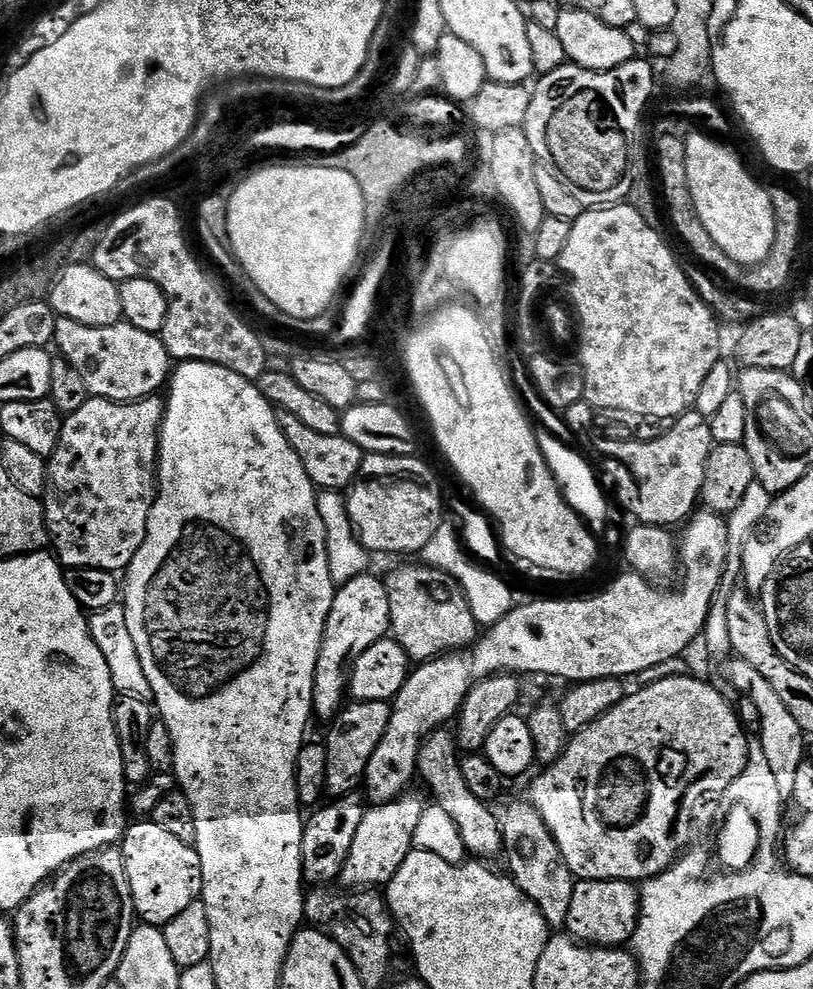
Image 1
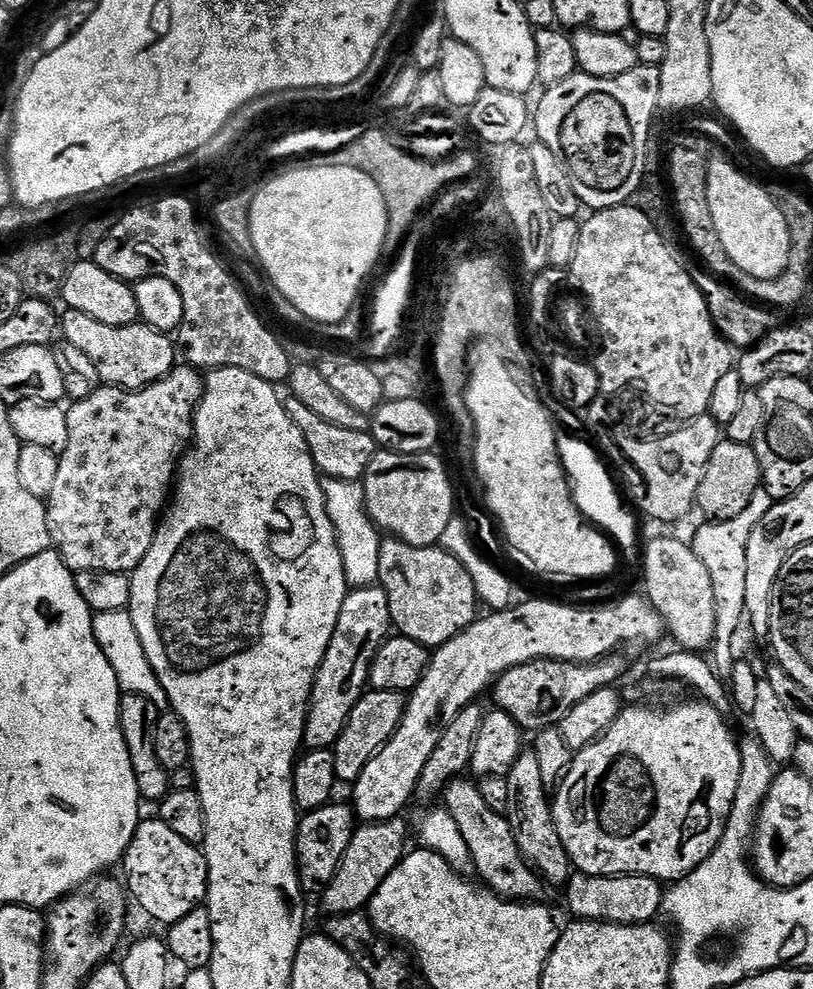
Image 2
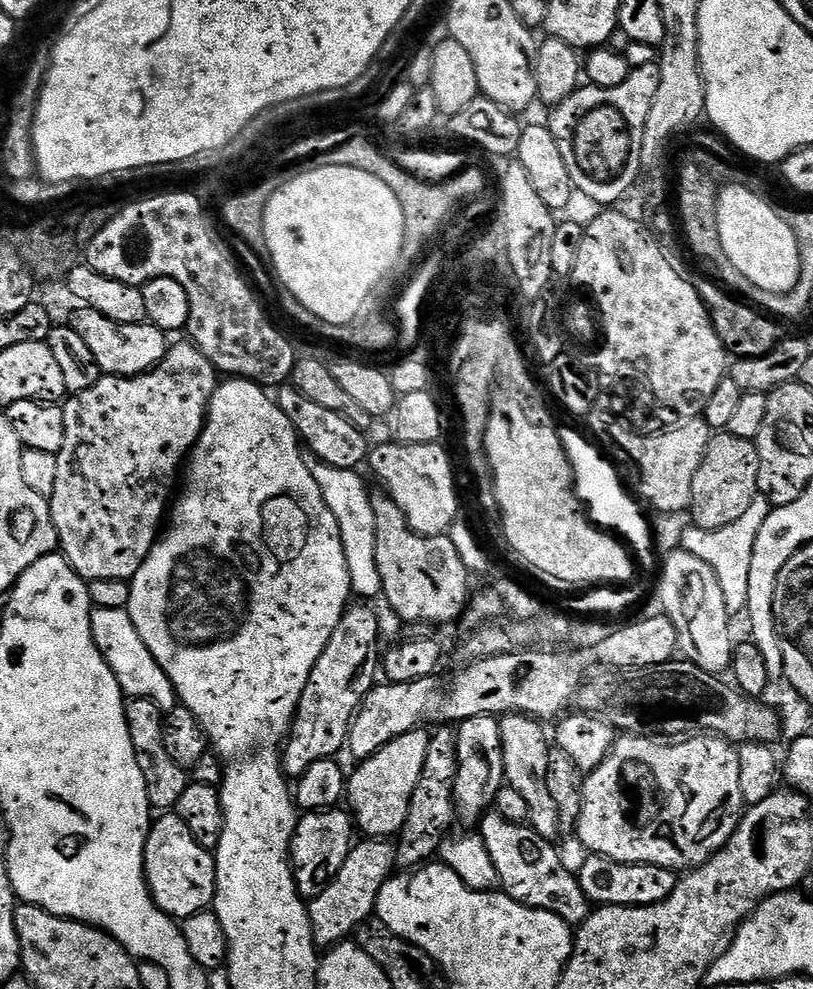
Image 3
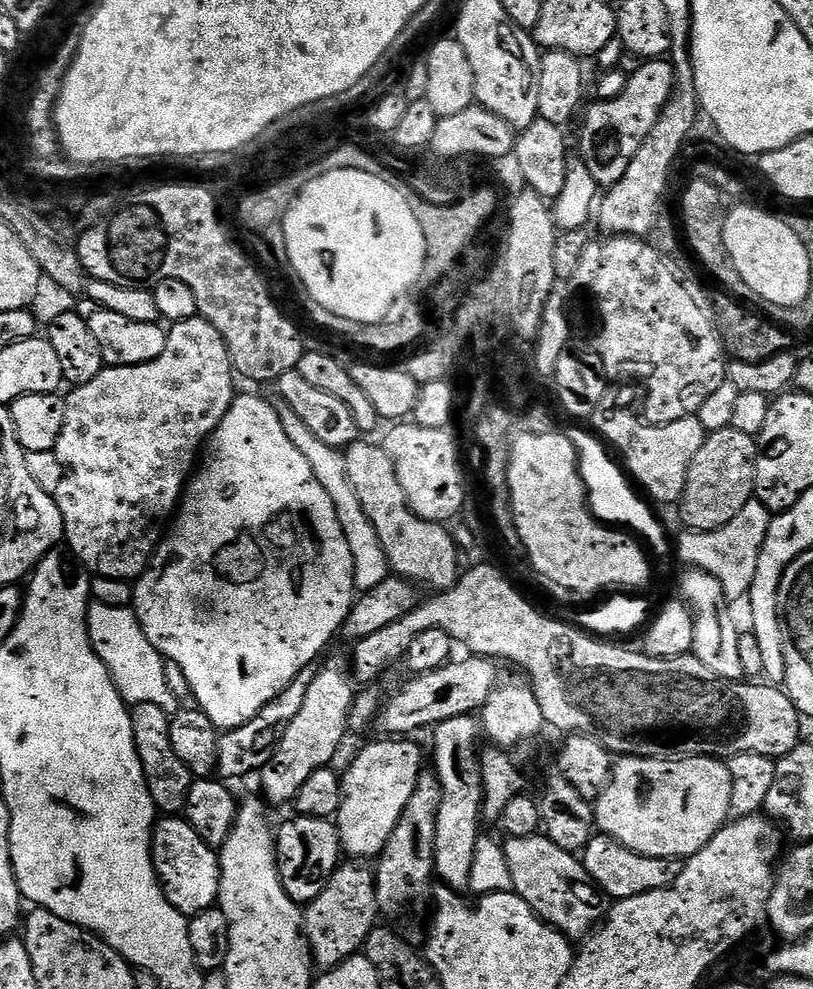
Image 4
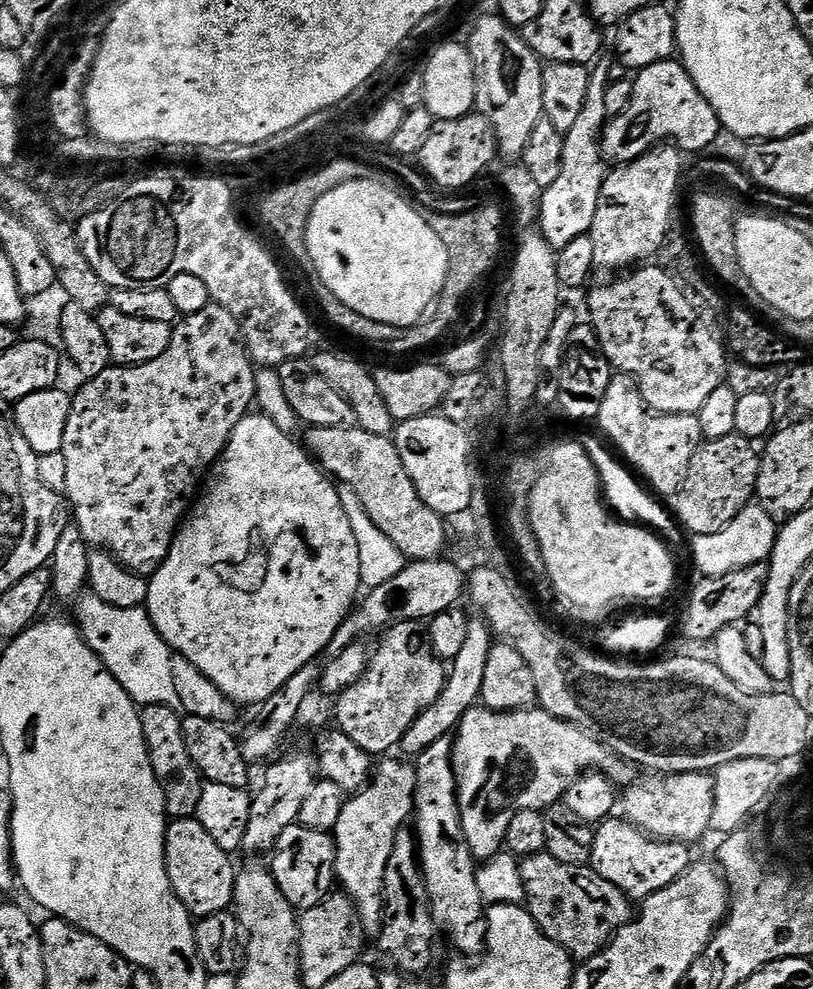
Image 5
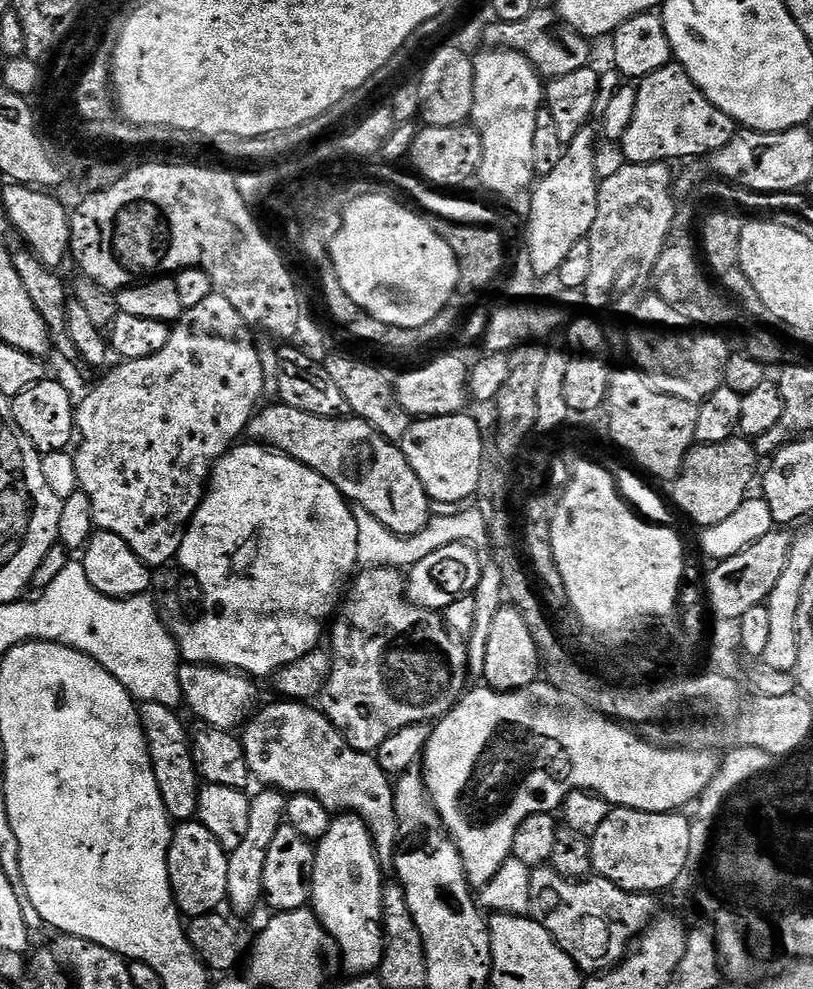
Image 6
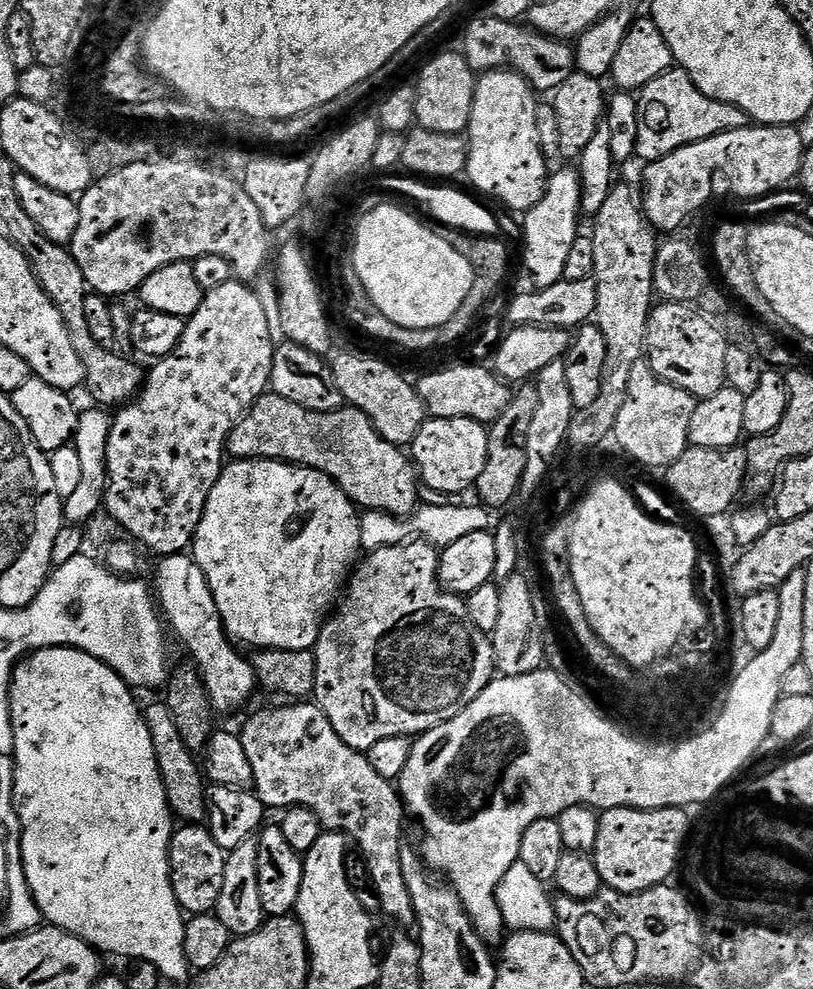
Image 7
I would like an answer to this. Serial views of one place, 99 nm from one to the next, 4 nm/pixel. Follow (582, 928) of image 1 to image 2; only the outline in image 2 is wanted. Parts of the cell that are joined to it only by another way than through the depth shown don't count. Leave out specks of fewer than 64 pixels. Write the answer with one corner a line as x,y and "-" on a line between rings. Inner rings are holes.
576,872
566,885
568,908
577,921
597,920
603,924
646,924
662,912
665,889
649,876
587,876

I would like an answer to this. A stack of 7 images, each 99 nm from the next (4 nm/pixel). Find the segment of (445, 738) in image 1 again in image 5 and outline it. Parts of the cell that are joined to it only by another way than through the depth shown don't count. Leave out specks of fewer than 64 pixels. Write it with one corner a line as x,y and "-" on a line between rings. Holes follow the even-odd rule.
542,851
521,859
520,873
526,907
534,922
554,943
562,945
573,961
597,956
630,919
629,897
590,866
558,862
558,858

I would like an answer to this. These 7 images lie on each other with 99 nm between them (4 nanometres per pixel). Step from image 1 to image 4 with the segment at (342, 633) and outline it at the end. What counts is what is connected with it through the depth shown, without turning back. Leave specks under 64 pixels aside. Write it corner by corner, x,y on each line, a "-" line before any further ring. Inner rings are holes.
332,656
326,660
303,699
302,710
286,726
285,733
275,746
275,752
258,773
260,784
264,787
263,799
269,805
291,805
298,790
302,790
302,785
306,783
306,778
310,778
314,770
329,767
344,740
344,735
349,735
348,715
356,700
358,688
354,683
349,661
345,657
343,660
340,656

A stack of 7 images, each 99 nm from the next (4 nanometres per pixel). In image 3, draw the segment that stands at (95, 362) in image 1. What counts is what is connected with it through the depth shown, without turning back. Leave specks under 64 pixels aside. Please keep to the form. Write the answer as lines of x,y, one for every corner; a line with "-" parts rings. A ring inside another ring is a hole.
77,307
77,312
70,320
73,328
86,342
90,354
94,354
94,362
98,362
101,373
106,376
140,376
162,362
162,358
170,347
169,337
158,326
150,323
123,324
106,318
106,314
98,314
98,310

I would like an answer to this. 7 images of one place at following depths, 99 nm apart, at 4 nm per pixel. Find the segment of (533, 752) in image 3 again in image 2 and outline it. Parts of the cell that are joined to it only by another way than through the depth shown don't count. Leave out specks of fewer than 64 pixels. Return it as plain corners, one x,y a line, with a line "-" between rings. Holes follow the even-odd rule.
531,750
521,751
519,758
512,761
506,779
510,790
506,819
512,827
512,837
514,842
518,842
518,850
524,855
524,861
536,869
540,879
549,885
567,885
569,876
574,872
572,861
562,846
562,838
558,838
558,830
552,817
550,792
542,778
542,770
538,770
538,758

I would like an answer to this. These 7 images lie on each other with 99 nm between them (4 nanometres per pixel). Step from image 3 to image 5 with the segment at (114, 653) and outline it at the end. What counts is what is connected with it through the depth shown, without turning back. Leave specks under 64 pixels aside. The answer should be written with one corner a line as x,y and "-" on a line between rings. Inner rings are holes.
91,594
81,595
79,600
75,623
90,650
94,650
106,670
110,670
118,686
122,686
122,690
126,690
126,694
138,706
157,704
179,709
173,677
176,670
172,663
174,653
156,632
147,611
143,607
119,609
117,606
107,605

